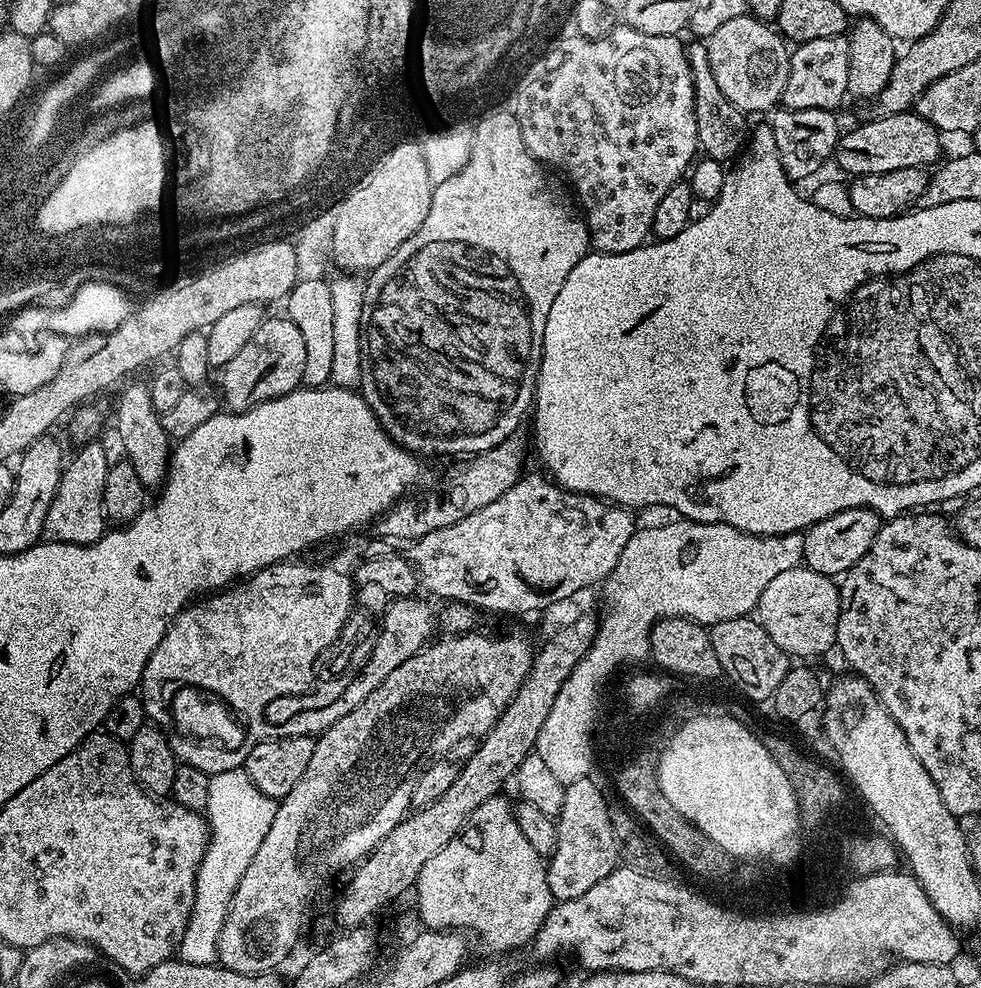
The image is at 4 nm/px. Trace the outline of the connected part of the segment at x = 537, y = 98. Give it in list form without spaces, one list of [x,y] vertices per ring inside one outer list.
[[[614,26],[604,36],[589,38],[573,34],[563,40],[557,39],[556,51],[537,55],[536,60],[524,72],[524,77],[517,79],[514,85],[515,104],[517,106],[517,122],[522,130],[522,142],[526,142],[526,150],[541,165],[549,169],[557,168],[570,183],[576,187],[576,196],[584,207],[583,219],[588,226],[590,244],[598,252],[629,252],[640,247],[649,239],[654,210],[658,210],[658,202],[662,202],[666,190],[670,186],[681,183],[682,177],[689,171],[690,165],[697,159],[698,145],[695,128],[695,110],[692,105],[692,79],[686,63],[686,48],[680,36],[659,36],[658,34],[642,34],[627,26]]]

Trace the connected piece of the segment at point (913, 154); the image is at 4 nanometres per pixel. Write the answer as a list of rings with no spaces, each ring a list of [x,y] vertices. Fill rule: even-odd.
[[[915,110],[871,119],[857,128],[850,129],[849,132],[847,129],[836,146],[834,164],[842,171],[849,172],[849,177],[886,174],[890,170],[903,168],[924,168],[929,166],[928,164],[935,165],[941,159],[940,129],[926,122],[926,118],[919,116]]]

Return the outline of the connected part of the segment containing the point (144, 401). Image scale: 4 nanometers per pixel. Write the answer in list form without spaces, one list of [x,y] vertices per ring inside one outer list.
[[[125,383],[119,389],[120,397],[116,400],[116,436],[120,439],[120,444],[124,447],[123,455],[132,463],[134,470],[138,470],[138,478],[144,483],[145,489],[156,490],[168,479],[168,465],[170,463],[170,437],[165,432],[160,421],[161,413],[154,410],[150,402],[150,390],[148,384],[128,384]]]

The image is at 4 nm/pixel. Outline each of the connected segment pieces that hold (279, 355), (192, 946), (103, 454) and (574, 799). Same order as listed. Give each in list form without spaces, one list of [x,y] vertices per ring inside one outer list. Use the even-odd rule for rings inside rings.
[[[280,316],[265,318],[258,330],[250,334],[250,342],[246,342],[246,346],[242,346],[242,350],[238,350],[238,354],[234,354],[219,373],[219,391],[223,403],[232,412],[245,412],[256,404],[290,394],[304,384],[306,346],[302,333],[292,320]]]
[[[243,767],[209,775],[209,794],[203,811],[208,822],[208,845],[202,854],[202,862],[196,871],[194,906],[190,910],[186,930],[179,940],[177,957],[184,964],[208,965],[217,961],[217,940],[234,890],[246,874],[246,866],[258,854],[270,822],[274,822],[277,801],[262,794],[245,774]]]
[[[86,442],[77,448],[80,449],[73,456],[71,453],[70,459],[65,463],[54,494],[54,502],[50,502],[50,510],[46,510],[43,539],[53,544],[93,544],[95,540],[102,538],[106,531],[104,495],[110,457],[100,442]]]
[[[591,775],[578,778],[564,785],[562,810],[555,817],[556,845],[551,856],[547,857],[548,885],[553,901],[573,900],[590,886],[598,886],[606,874],[618,867],[618,849],[614,830],[610,822],[610,804],[604,801],[598,785]]]

